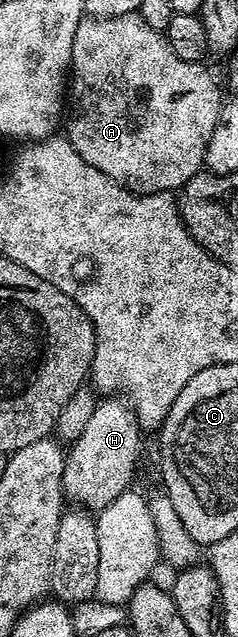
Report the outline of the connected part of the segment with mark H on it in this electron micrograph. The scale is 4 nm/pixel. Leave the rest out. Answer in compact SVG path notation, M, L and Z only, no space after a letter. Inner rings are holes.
M103 400L96 405L81 436L70 443L66 451L63 492L72 503L92 512L104 510L117 496L128 493L135 461L139 458L139 423L128 403L123 400Z

